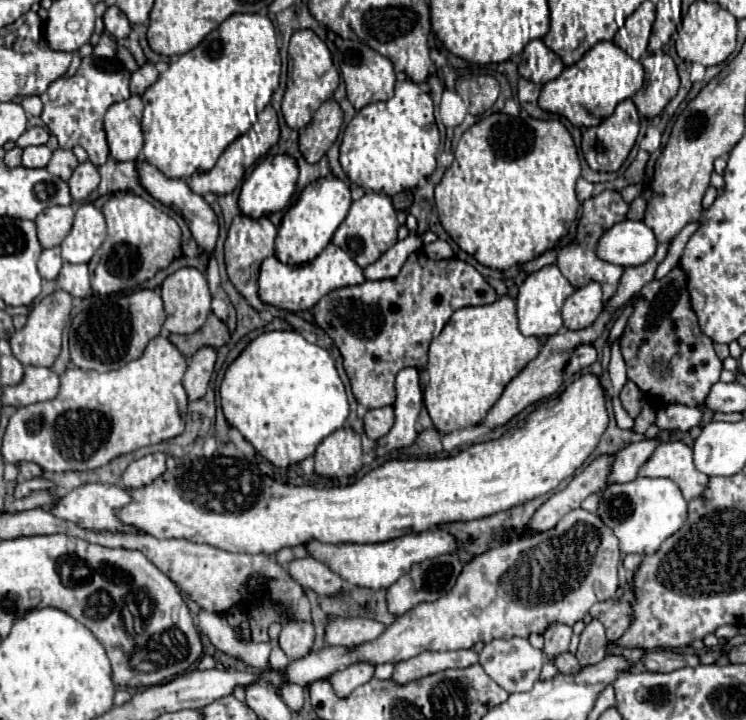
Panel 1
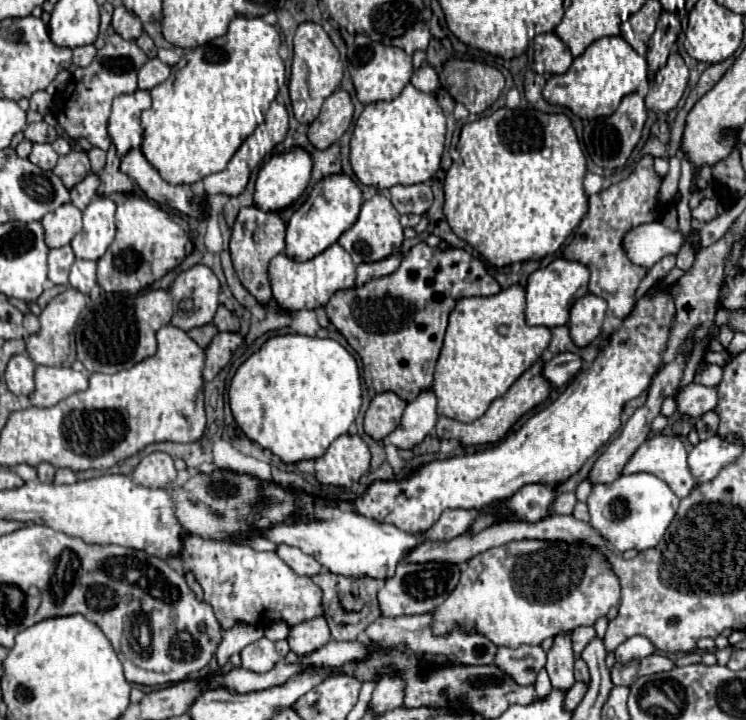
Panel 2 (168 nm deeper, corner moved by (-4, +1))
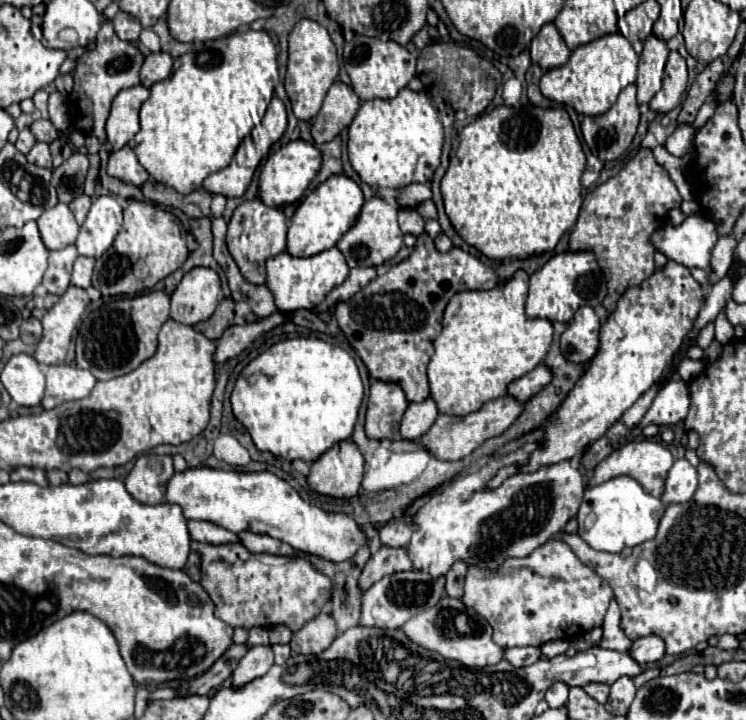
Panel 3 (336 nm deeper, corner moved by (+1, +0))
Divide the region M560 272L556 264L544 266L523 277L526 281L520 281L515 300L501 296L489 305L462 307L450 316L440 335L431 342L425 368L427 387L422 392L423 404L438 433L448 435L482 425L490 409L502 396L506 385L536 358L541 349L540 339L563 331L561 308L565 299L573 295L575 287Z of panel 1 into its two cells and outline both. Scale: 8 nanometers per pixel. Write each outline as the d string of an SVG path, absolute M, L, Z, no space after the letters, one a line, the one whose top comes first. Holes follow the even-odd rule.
M556 264L542 267L539 271L524 276L520 281L515 297L519 330L526 337L546 338L563 331L562 305L569 295L573 295L573 287L568 279L560 273Z
M501 296L489 305L462 307L454 311L440 335L431 342L425 368L427 387L422 392L423 404L438 433L448 435L482 425L490 409L502 396L506 385L536 358L541 344L539 338L526 337L520 333L516 303L511 297Z

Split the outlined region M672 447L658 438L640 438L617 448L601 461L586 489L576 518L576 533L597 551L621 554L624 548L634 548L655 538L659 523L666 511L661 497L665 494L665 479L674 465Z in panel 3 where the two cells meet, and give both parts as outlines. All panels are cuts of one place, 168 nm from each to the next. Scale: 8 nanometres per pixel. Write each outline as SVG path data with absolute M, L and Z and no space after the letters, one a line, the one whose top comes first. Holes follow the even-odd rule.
M640 438L634 441L629 441L626 445L621 448L617 448L611 455L608 455L604 461L601 461L594 472L590 473L590 477L593 477L591 481L587 479L586 483L588 486L595 486L609 479L614 479L620 476L633 477L636 481L641 484L645 491L656 497L662 497L665 494L665 479L667 474L674 465L676 455L671 455L672 447L663 444L658 438Z
M620 476L599 485L586 486L576 515L576 533L597 551L621 554L624 548L634 548L655 538L665 511L660 497L649 494L633 477Z

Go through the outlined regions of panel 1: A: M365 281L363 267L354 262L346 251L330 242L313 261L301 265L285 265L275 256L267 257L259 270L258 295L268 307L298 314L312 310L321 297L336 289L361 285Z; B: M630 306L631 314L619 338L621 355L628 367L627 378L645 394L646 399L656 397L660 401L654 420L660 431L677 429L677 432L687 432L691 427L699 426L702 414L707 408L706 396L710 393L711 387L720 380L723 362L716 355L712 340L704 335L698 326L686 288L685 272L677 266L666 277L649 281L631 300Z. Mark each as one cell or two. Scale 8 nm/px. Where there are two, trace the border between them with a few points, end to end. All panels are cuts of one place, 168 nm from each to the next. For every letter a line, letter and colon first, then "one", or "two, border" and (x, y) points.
A: one
B: two, border (704, 404), (701, 403), (695, 406), (681, 403), (660, 405)

